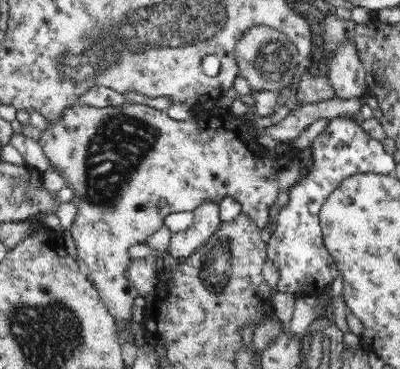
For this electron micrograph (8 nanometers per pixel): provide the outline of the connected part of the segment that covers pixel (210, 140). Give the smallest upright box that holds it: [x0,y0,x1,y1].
[37,103,314,321]

